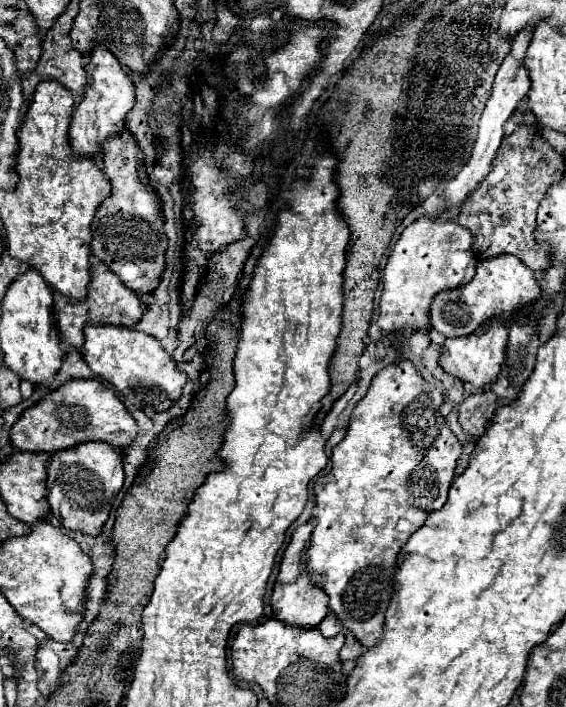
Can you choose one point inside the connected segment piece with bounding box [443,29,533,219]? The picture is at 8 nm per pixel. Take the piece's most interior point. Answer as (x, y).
(511, 84)

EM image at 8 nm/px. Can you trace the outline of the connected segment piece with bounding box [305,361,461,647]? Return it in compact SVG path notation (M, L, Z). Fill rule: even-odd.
M399 361L379 371L365 399L355 407L345 439L333 449L333 469L313 485L317 525L307 551L307 573L313 585L327 593L331 613L341 619L363 647L373 647L381 639L383 613L389 605L393 567L401 545L423 527L431 511L441 509L447 501L461 443L447 427L445 417L437 413L443 399L443 393L429 385L411 361Z

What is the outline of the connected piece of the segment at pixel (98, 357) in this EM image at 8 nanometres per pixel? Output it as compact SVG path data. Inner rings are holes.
M87 325L83 359L101 379L119 389L119 393L123 393L123 397L137 409L153 407L157 413L167 411L175 401L179 401L183 387L189 381L189 377L177 369L173 357L159 345L155 337L135 329Z

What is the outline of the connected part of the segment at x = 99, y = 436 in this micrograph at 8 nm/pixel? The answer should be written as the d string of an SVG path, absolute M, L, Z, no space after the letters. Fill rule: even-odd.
M69 381L67 385L63 385L61 389L49 393L41 403L37 403L35 407L27 409L17 425L13 425L13 445L19 451L31 451L31 453L55 453L59 449L71 449L79 443L87 443L87 441L103 441L109 443L115 449L125 449L129 447L135 437L139 435L139 425L135 423L135 419L129 415L129 411L125 409L125 405L117 399L115 391L111 391L109 387L105 387L99 381Z

